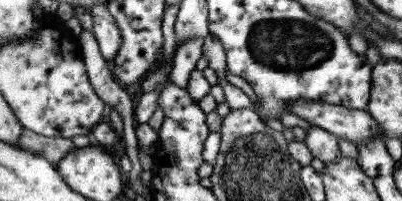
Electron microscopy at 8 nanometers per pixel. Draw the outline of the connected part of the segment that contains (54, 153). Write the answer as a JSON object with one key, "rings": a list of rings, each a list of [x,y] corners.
{"rings":[[[28,128],[23,132],[17,145],[35,151],[40,157],[47,159],[53,167],[56,167],[61,158],[67,156],[69,150],[72,150],[70,139],[45,137]]]}

